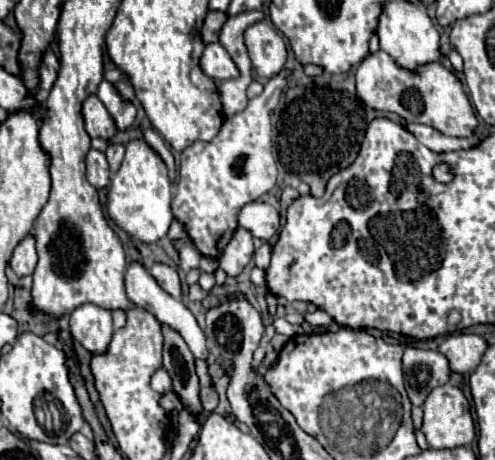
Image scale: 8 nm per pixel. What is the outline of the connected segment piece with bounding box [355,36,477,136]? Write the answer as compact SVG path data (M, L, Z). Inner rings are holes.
M377 36L371 38L371 52L357 68L357 94L359 98L381 112L395 112L407 122L427 124L447 136L471 136L477 128L477 116L473 112L473 106L463 90L461 80L457 74L449 68L445 68L441 62L429 62L425 66L419 66L417 70L405 70L401 68L389 54L379 50Z

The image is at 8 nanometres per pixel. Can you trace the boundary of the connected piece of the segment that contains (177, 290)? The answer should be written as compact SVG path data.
M157 262L157 264L153 264L151 274L165 292L169 292L173 298L181 298L181 280L179 280L179 274L173 266Z

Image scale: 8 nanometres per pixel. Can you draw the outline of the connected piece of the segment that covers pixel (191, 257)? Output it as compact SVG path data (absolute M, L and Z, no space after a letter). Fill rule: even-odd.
M189 236L179 238L179 240L173 240L173 246L179 252L179 266L183 270L191 270L191 268L197 268L199 266L201 254L199 254L199 250L195 248L195 244L193 244L193 240Z

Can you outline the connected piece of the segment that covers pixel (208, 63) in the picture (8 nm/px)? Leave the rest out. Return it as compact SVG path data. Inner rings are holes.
M207 44L205 50L203 50L203 54L201 54L199 64L201 64L201 70L211 80L215 80L215 82L223 82L223 80L239 76L239 70L231 62L231 56L219 44Z

